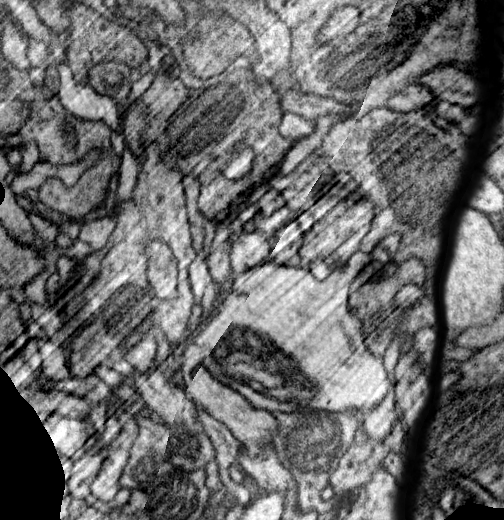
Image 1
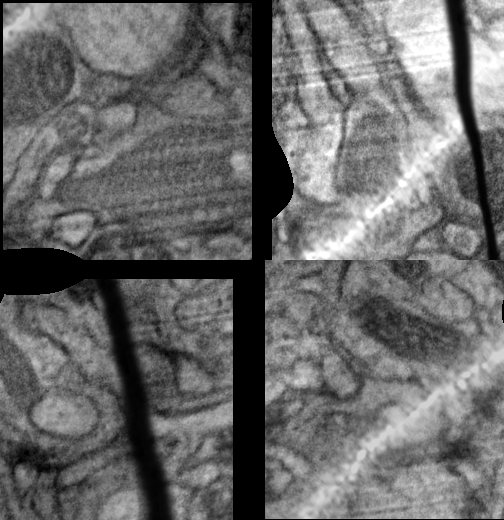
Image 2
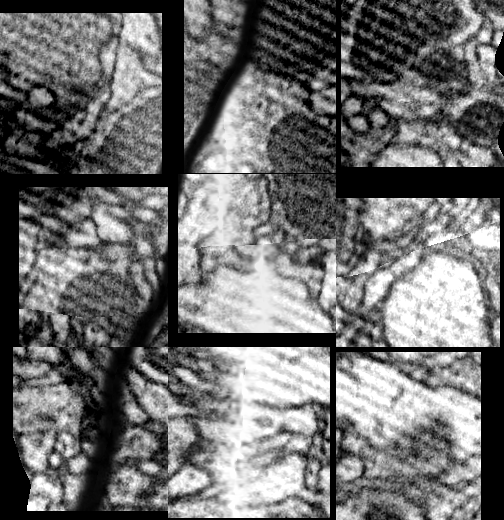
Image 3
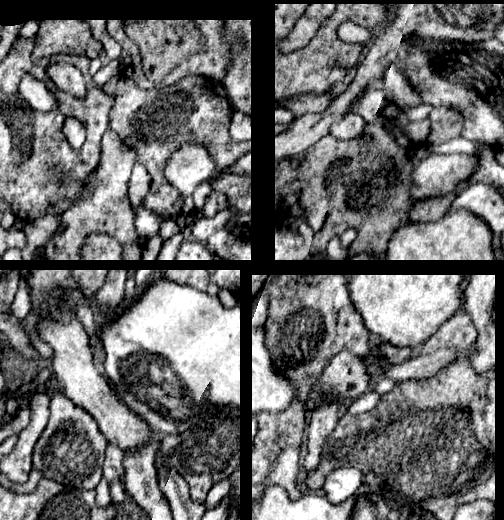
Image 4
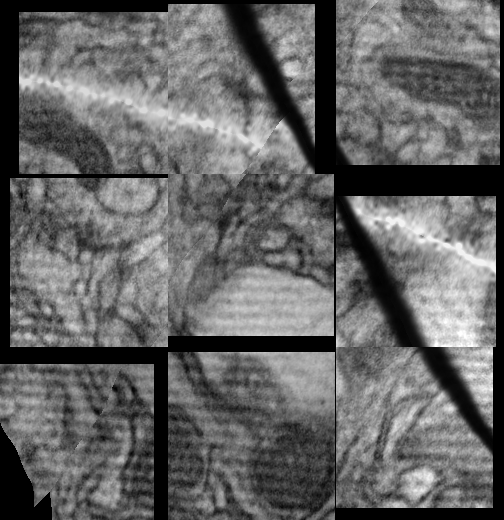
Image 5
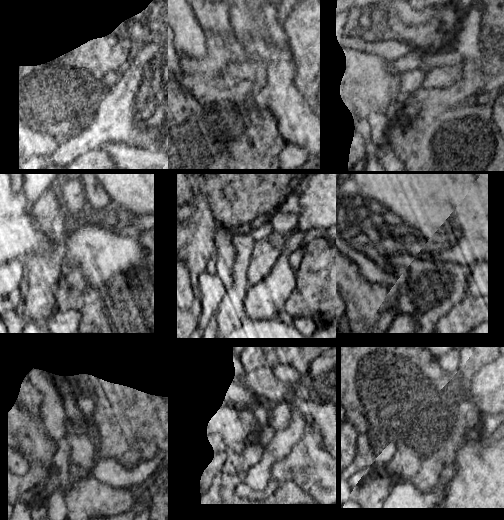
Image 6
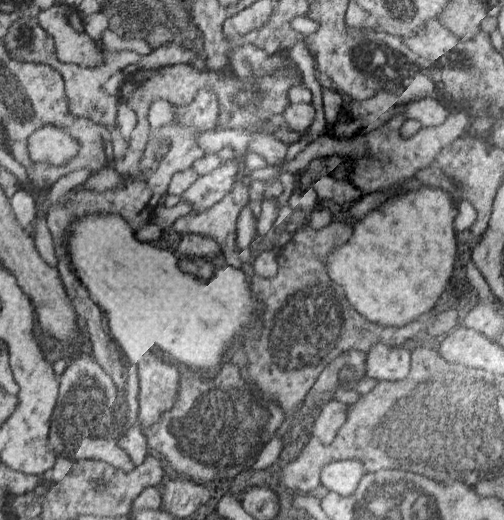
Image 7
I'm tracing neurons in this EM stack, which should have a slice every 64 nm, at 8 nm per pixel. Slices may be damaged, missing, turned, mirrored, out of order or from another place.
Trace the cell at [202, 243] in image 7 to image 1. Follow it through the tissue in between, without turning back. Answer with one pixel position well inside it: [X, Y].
[251, 249]

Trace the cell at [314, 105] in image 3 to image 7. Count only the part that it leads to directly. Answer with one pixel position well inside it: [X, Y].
[300, 117]

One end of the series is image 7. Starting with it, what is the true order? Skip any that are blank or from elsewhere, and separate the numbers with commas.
7, 2, 5, 4, 1, 6, 3

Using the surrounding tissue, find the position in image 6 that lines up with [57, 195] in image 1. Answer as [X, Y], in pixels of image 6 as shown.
[401, 24]

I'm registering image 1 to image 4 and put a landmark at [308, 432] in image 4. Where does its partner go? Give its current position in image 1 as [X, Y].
[403, 420]

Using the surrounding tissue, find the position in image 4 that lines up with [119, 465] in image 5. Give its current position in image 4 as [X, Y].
[31, 438]

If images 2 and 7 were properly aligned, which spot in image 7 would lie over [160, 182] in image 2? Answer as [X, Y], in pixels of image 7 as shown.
[432, 430]

